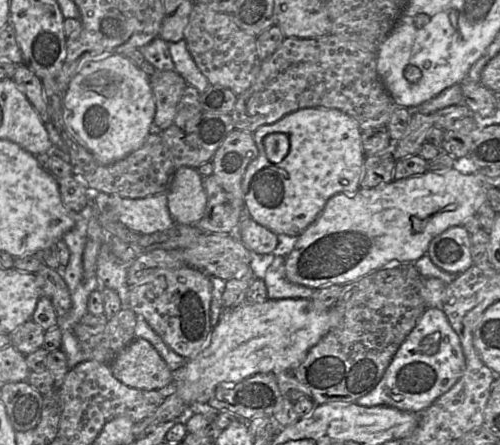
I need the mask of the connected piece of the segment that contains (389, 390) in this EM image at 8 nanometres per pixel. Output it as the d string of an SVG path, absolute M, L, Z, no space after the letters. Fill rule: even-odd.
M428 307L397 350L380 382L356 403L366 407L385 405L420 414L454 386L464 368L465 356L459 336L441 308Z

